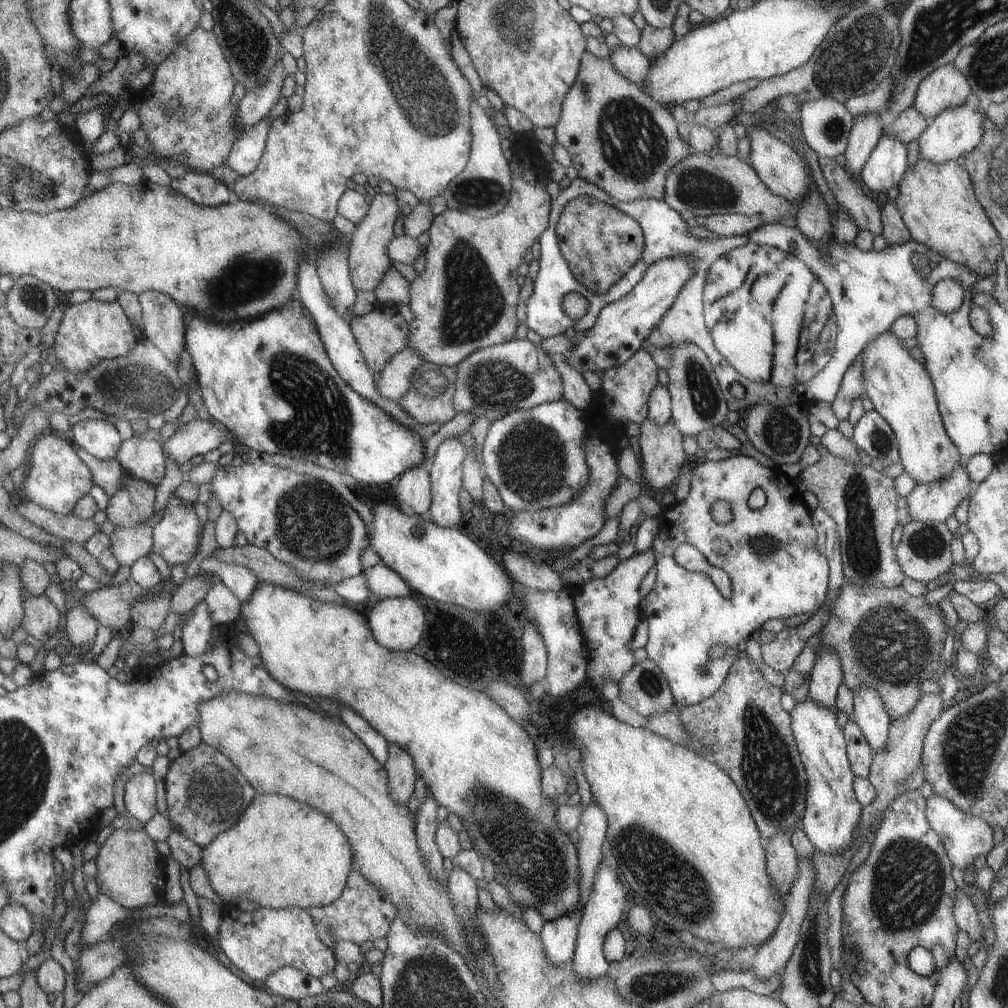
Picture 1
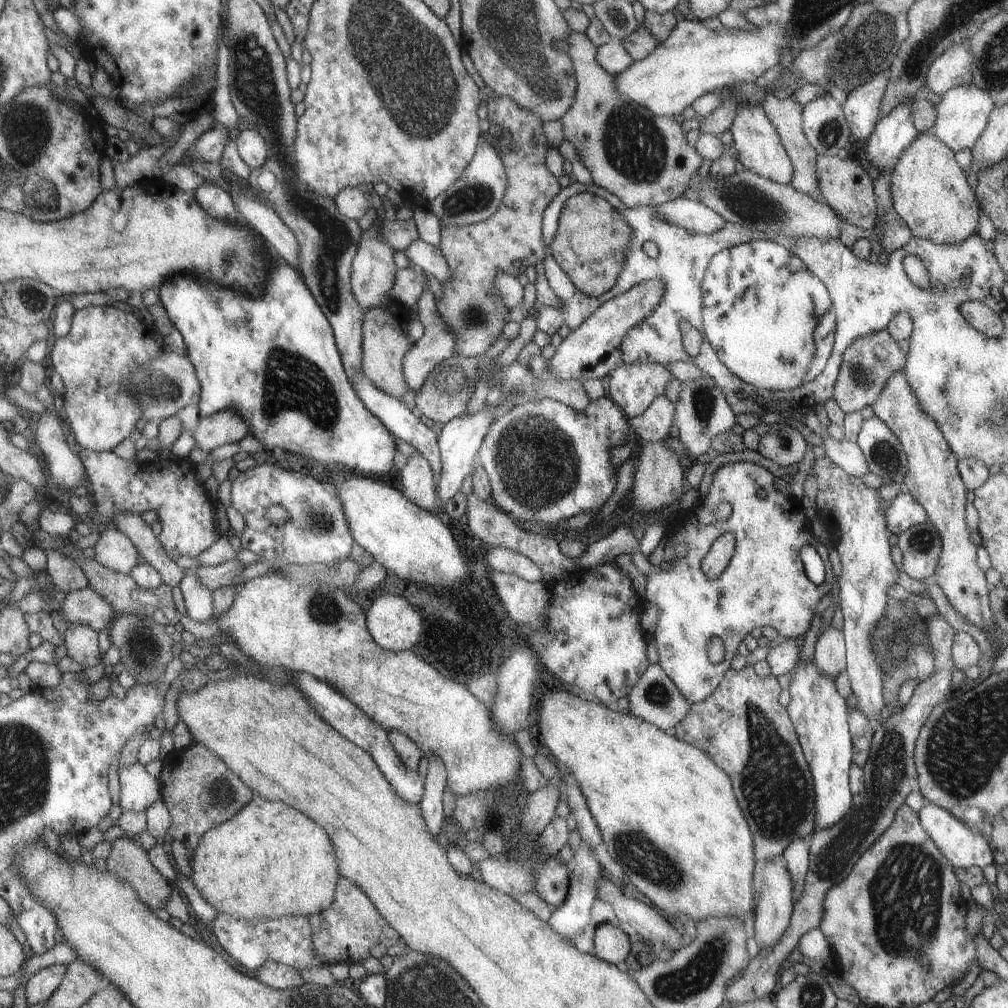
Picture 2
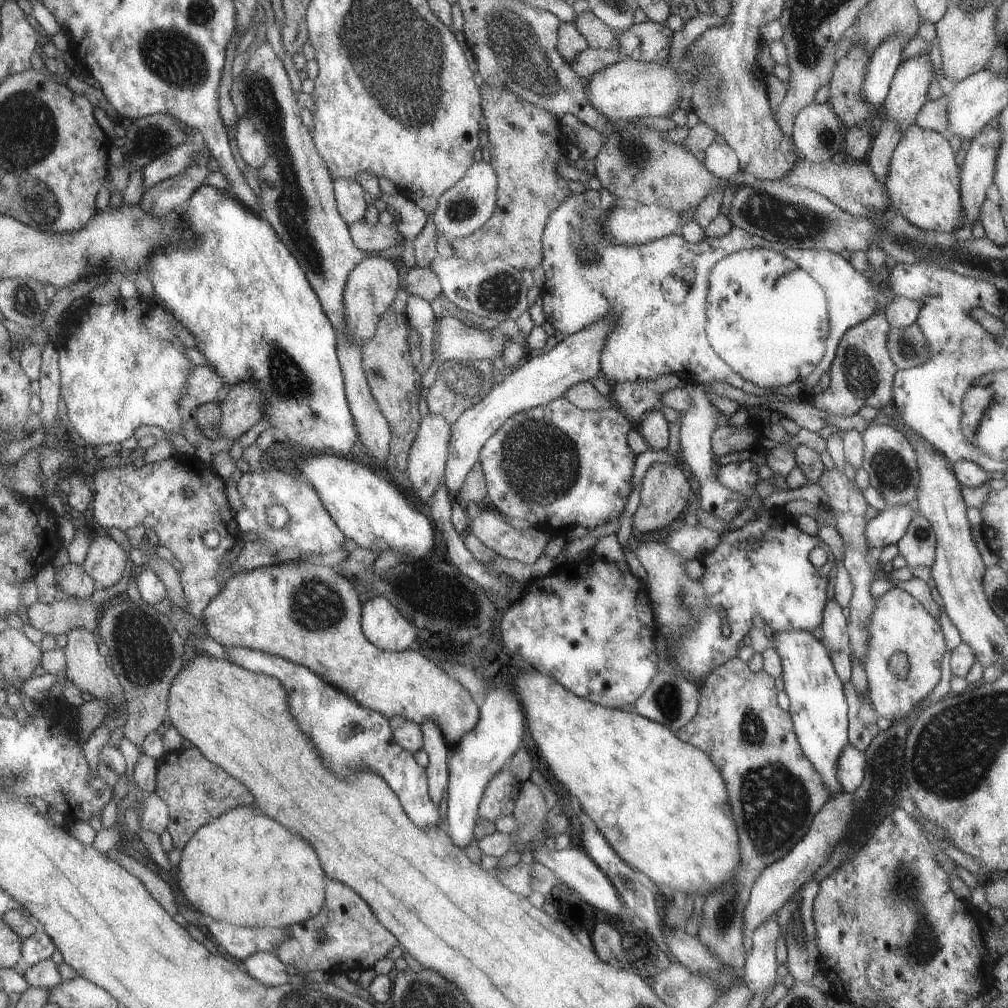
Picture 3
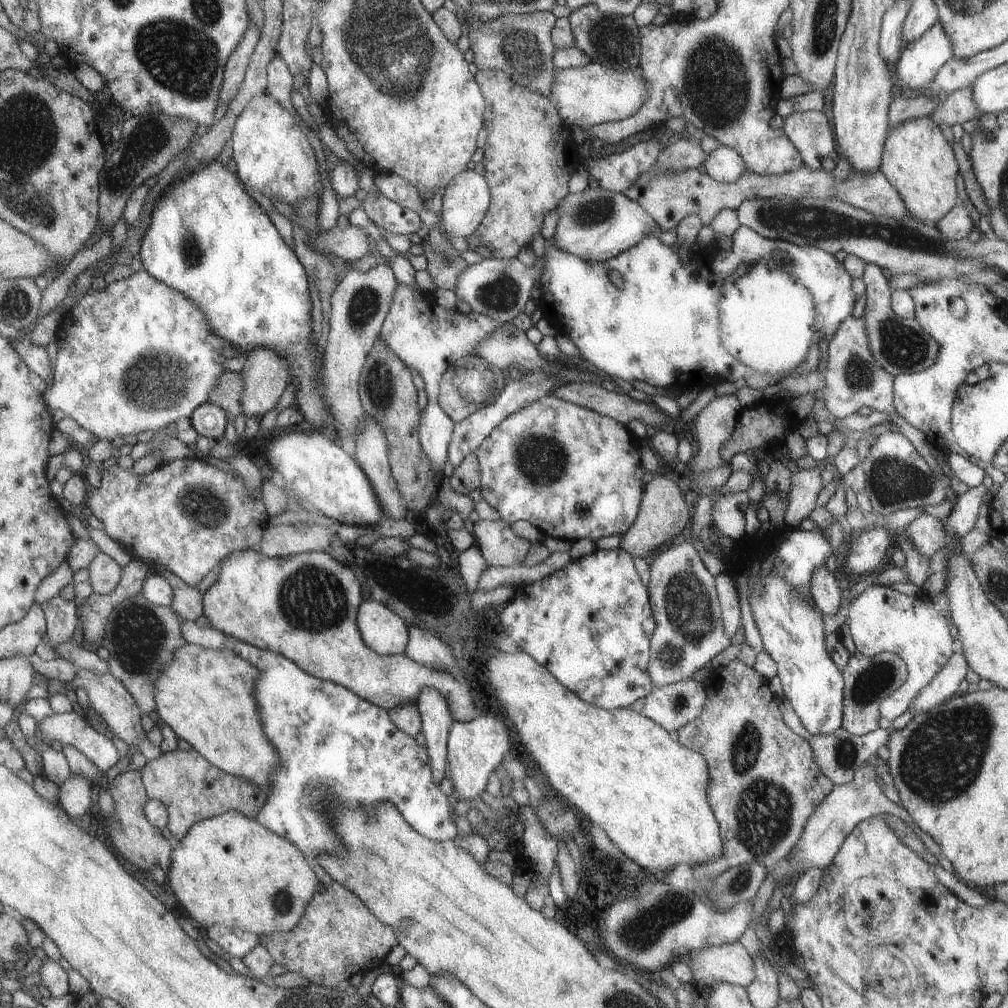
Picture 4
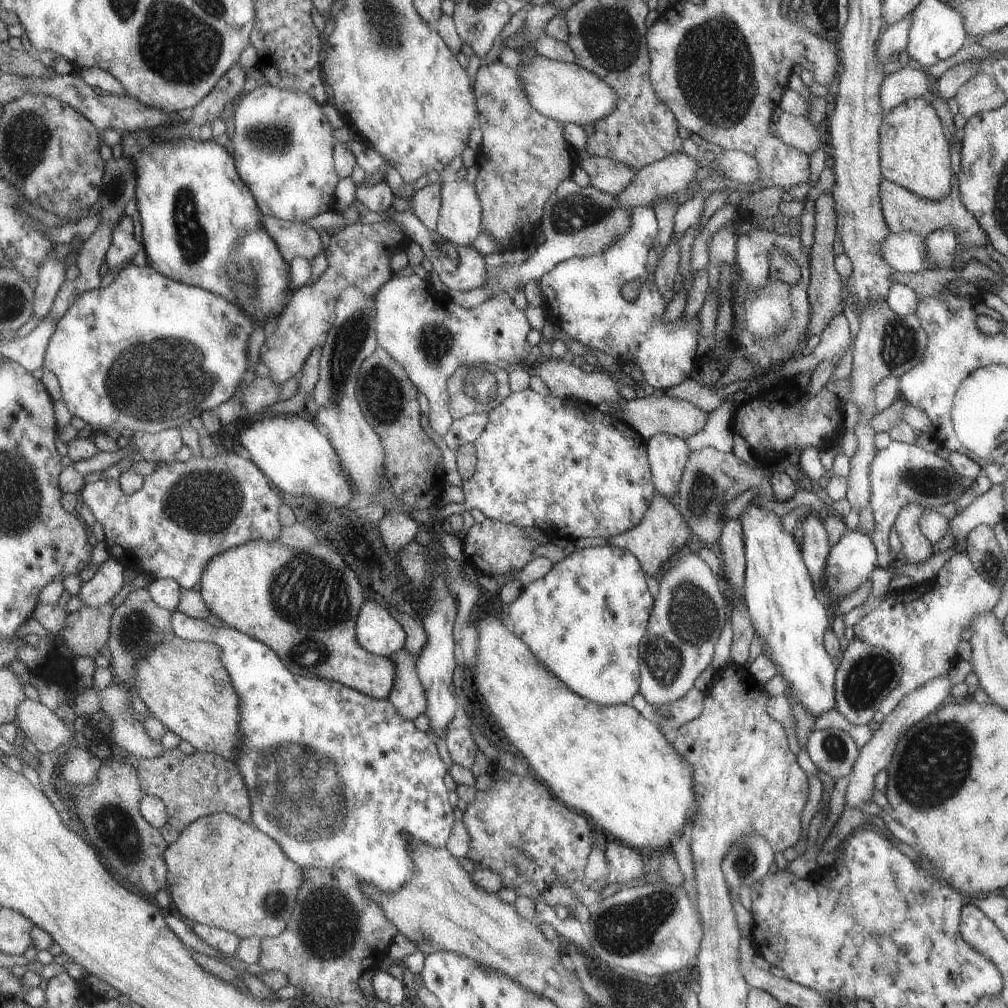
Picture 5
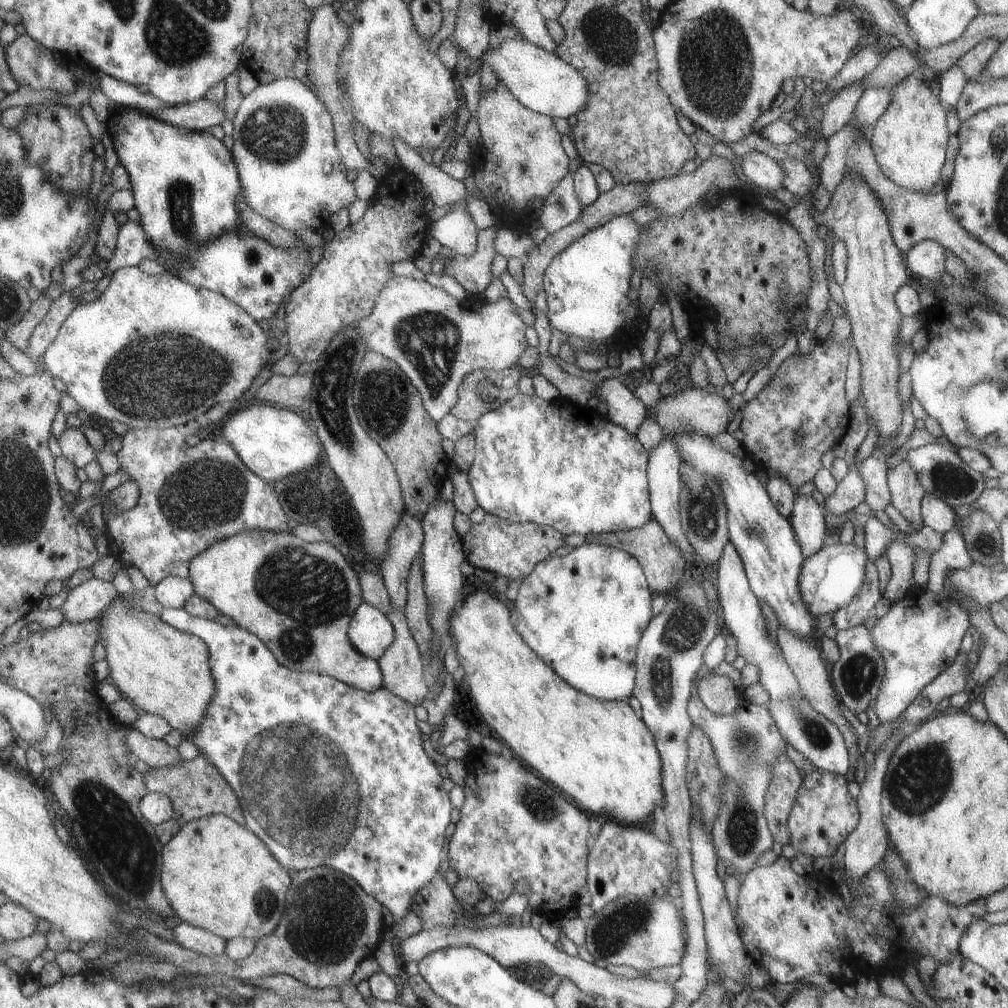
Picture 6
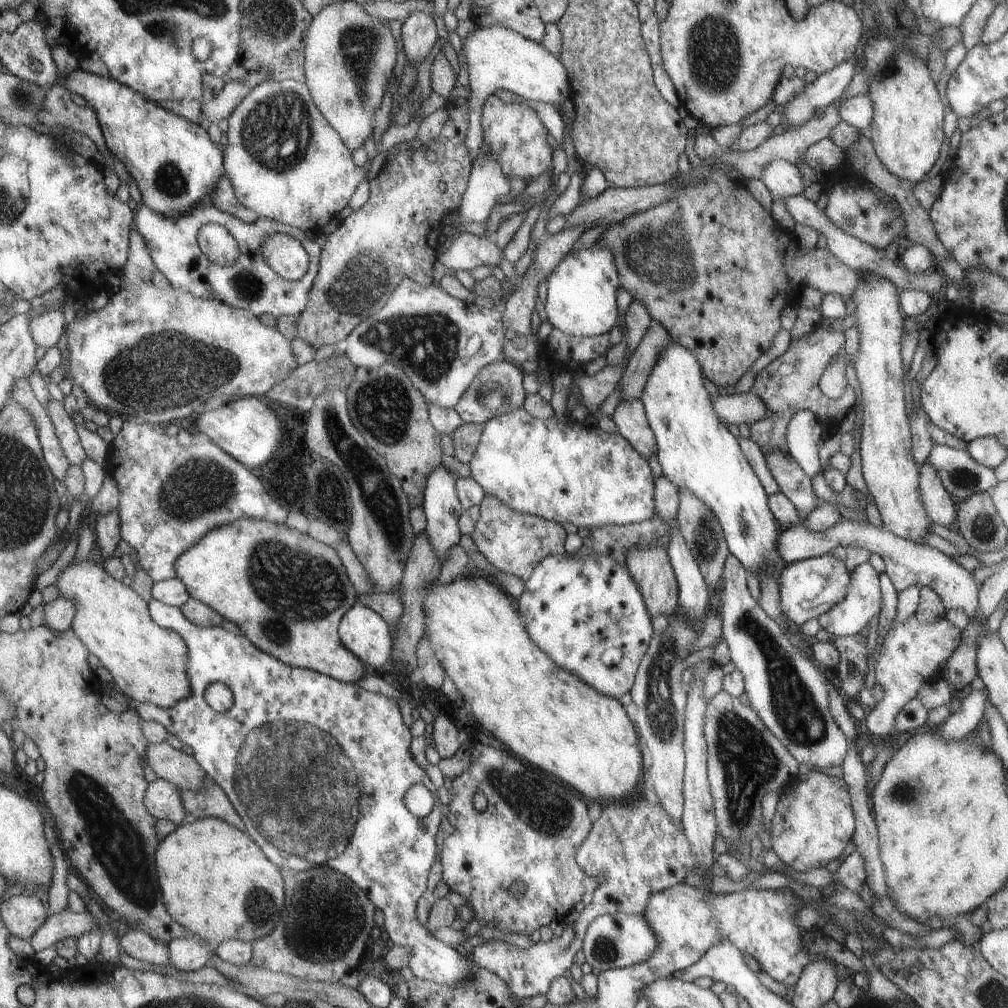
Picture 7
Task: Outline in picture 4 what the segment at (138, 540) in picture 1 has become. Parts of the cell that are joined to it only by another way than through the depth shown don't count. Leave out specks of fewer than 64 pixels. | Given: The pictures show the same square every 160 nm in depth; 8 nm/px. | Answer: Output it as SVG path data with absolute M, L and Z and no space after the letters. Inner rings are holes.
M102 551L93 559L88 569L94 592L100 595L110 595L121 584L124 576L121 564Z

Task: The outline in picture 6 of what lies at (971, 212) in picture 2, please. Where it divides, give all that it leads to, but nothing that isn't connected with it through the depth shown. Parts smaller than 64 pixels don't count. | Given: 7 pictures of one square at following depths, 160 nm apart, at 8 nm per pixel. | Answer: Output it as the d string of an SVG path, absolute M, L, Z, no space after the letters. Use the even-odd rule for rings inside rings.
M917 74L907 75L890 90L885 110L868 130L870 145L880 172L893 184L912 191L927 192L939 180L945 158L945 110Z

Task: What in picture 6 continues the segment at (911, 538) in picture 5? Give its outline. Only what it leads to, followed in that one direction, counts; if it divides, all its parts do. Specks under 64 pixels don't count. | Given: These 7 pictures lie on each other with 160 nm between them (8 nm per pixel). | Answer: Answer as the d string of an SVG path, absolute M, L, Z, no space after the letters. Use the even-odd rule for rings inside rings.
M901 461L895 467L885 469L886 483L890 490L890 503L907 522L919 530L923 526L920 515L920 502L924 495L916 470Z

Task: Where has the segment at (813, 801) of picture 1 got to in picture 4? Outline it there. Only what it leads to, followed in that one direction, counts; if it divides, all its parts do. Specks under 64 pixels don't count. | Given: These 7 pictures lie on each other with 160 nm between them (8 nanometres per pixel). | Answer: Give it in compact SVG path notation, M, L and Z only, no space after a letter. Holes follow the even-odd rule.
M758 569L750 572L748 603L762 640L762 650L775 661L776 675L780 680L783 698L789 700L802 726L811 735L827 734L841 727L843 677L839 666L832 660L824 643L822 612L812 604L800 601L785 579L780 579L773 571L767 572L763 582L756 581Z

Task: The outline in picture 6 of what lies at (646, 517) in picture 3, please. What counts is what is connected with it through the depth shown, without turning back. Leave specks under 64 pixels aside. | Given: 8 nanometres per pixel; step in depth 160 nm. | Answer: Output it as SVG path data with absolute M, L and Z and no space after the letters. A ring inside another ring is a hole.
M655 519L649 520L643 526L635 527L631 531L615 531L612 533L603 533L602 535L585 535L584 542L613 547L635 557L640 567L644 569L648 588L654 590L652 592L654 595L661 594L664 597L667 596L686 577L685 570L688 567L684 562L684 557L675 548L670 538L665 534L664 529L661 528L661 525Z

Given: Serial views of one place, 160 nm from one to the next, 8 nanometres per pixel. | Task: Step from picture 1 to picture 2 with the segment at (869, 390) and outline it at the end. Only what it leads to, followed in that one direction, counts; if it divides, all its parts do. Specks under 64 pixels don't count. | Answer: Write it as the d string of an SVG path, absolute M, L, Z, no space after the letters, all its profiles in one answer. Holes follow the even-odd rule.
M902 370L894 372L887 379L885 386L872 402L871 407L874 415L888 425L900 440L903 450L907 453L908 472L902 480L904 490L911 493L924 508L924 512L928 514L928 522L931 522L940 534L941 548L932 576L934 582L939 585L945 598L947 598L959 618L965 618L967 622L974 624L984 633L993 631L996 626L992 619L991 605L987 604L987 584L985 584L983 572L981 572L981 568L977 566L977 560L975 560L975 543L969 538L970 528L967 528L967 524L965 524L966 515L965 510L963 510L963 506L965 506L965 488L961 484L961 477L957 468L959 459L949 448L948 441L944 439L936 422L920 408L919 401L916 400L915 393L909 386Z

